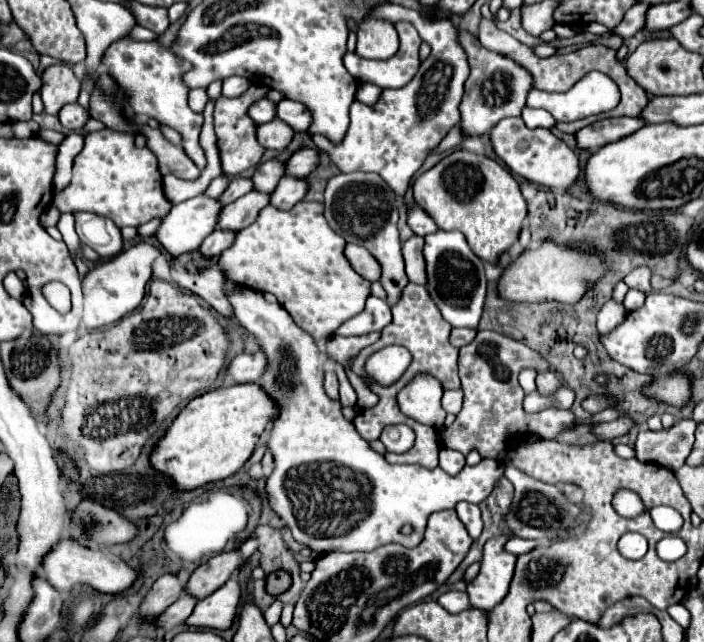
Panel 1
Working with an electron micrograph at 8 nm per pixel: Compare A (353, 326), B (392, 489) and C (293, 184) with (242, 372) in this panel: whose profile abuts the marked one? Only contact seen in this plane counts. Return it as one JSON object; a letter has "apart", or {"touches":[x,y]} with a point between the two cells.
{"A":"apart","B":{"touches":[266,366]},"C":"apart"}

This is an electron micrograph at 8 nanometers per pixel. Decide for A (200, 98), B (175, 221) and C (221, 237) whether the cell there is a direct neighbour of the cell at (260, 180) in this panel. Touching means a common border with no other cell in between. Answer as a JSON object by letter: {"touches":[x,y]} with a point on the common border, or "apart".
{"A":"apart","B":"apart","C":"apart"}

